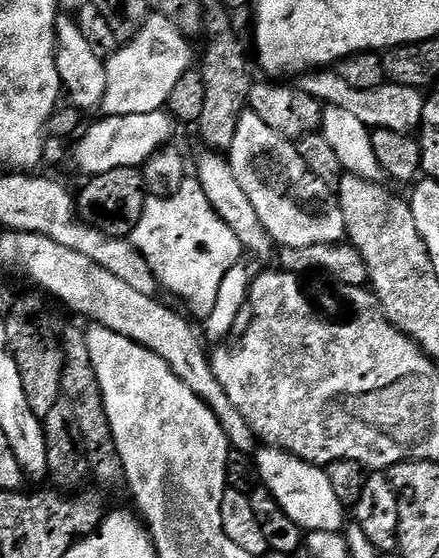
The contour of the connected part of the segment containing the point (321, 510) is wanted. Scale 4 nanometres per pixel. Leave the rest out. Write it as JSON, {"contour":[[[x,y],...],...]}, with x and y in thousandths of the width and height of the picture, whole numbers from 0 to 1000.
{"contour":[[[597,801],[583,812],[583,846],[595,867],[622,887],[629,901],[647,909],[656,930],[672,934],[690,952],[765,955],[790,939],[790,914],[774,894],[765,894],[765,878],[756,875],[756,866],[747,866],[747,851],[736,835],[706,833],[645,805]]]}

